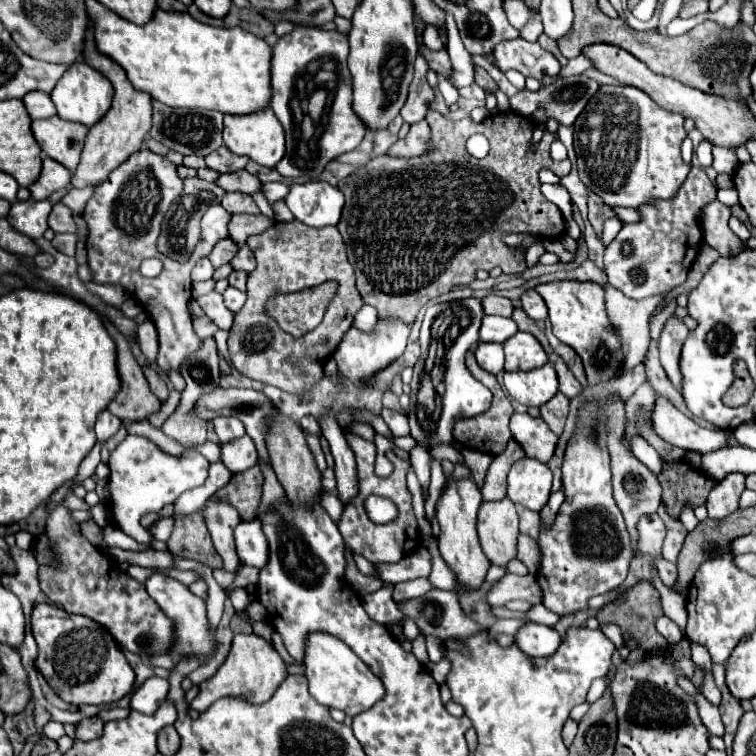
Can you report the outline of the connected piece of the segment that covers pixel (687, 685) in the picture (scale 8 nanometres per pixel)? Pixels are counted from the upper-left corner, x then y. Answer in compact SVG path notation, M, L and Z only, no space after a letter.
M678 677L678 685L680 685L688 695L692 695L692 699L696 701L700 719L702 719L702 723L706 725L706 729L708 729L712 735L722 737L722 735L724 735L724 725L722 725L722 721L720 721L720 711L718 711L718 707L712 705L712 703L690 683L690 679Z

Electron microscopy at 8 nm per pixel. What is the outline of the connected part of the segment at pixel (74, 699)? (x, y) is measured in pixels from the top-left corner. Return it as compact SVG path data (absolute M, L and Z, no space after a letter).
M38 603L30 617L32 633L38 643L38 669L48 685L72 705L104 705L128 695L134 685L134 671L108 629L84 615L72 615L48 603Z

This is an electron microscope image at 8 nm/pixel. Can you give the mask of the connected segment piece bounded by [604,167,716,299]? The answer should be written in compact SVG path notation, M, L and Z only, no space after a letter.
M692 167L684 185L678 189L676 197L672 197L668 201L652 199L652 201L640 205L636 209L640 213L640 221L624 223L620 233L616 235L616 239L606 247L604 265L606 265L608 281L630 299L646 299L646 297L652 297L652 295L658 295L658 293L668 293L676 285L682 285L688 277L690 265L696 259L696 255L700 251L700 245L702 245L702 239L704 239L700 223L698 223L698 213L704 205L712 203L714 199L716 199L716 187L708 179L706 171L702 167Z

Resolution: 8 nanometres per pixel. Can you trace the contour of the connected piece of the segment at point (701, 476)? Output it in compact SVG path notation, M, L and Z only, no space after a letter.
M688 461L666 463L664 469L656 475L662 485L662 505L670 517L678 519L684 507L706 505L710 489L716 485L714 477L708 477L704 471L692 467Z

